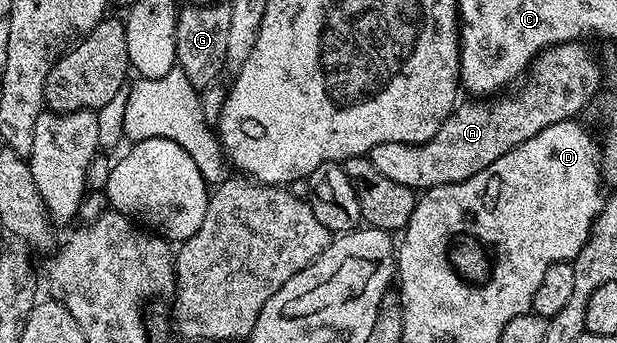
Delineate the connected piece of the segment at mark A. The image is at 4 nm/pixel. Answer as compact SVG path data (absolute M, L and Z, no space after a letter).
M573 42L545 48L529 64L526 75L515 90L491 98L469 99L469 104L461 103L444 119L438 134L426 143L375 144L366 154L368 160L374 162L386 178L402 182L402 186L413 190L462 182L478 174L478 170L486 170L490 162L502 158L502 154L526 142L526 138L534 138L534 134L546 130L546 126L579 117L579 112L599 94L600 60L586 45Z

